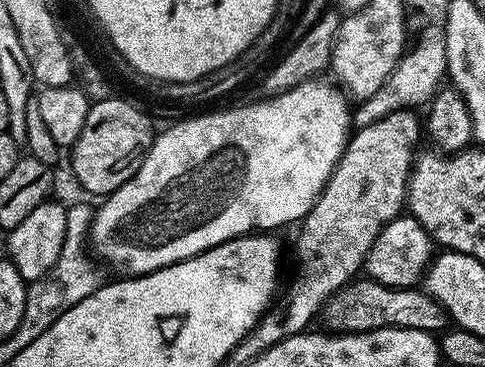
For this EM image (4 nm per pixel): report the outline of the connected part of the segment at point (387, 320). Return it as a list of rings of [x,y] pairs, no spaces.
[[[357,278],[331,296],[324,303],[323,320],[323,327],[332,334],[369,332],[375,328],[409,328],[436,334],[447,329],[450,324],[447,310],[427,291],[419,287],[387,288],[367,278]]]

